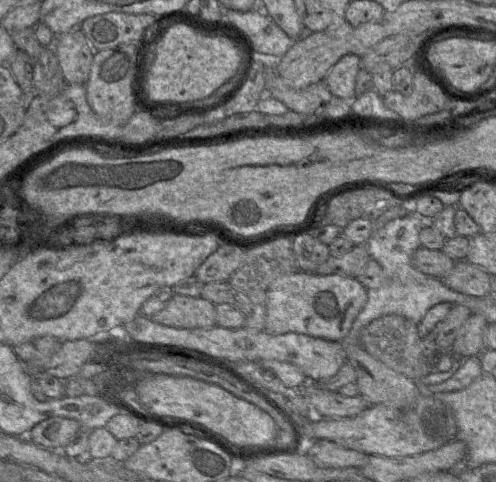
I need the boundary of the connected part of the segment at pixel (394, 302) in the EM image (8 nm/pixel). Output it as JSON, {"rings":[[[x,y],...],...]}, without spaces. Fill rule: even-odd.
{"rings":[[[415,213],[389,221],[384,226],[375,229],[366,242],[367,250],[372,259],[377,261],[385,274],[383,285],[367,290],[367,302],[355,319],[349,334],[340,342],[359,345],[361,330],[371,321],[390,314],[400,315],[415,324],[419,324],[427,311],[441,302],[453,305],[464,304],[471,297],[449,288],[441,279],[426,275],[413,265],[413,255],[421,247],[419,233],[425,221]]]}

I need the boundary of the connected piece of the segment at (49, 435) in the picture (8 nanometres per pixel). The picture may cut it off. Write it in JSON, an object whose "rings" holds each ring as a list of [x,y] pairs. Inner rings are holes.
{"rings":[[[50,417],[36,424],[25,438],[48,450],[62,450],[82,429],[76,420]]]}

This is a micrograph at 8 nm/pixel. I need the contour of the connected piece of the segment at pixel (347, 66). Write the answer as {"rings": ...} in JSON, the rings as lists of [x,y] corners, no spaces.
{"rings":[[[347,54],[338,60],[324,79],[329,91],[344,100],[351,101],[355,96],[355,79],[361,68],[361,58]]]}

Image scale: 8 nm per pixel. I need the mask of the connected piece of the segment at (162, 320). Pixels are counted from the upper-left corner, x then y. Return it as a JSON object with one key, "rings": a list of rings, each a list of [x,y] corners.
{"rings":[[[174,295],[167,306],[150,317],[157,324],[184,329],[217,325],[216,305],[201,297]]]}

